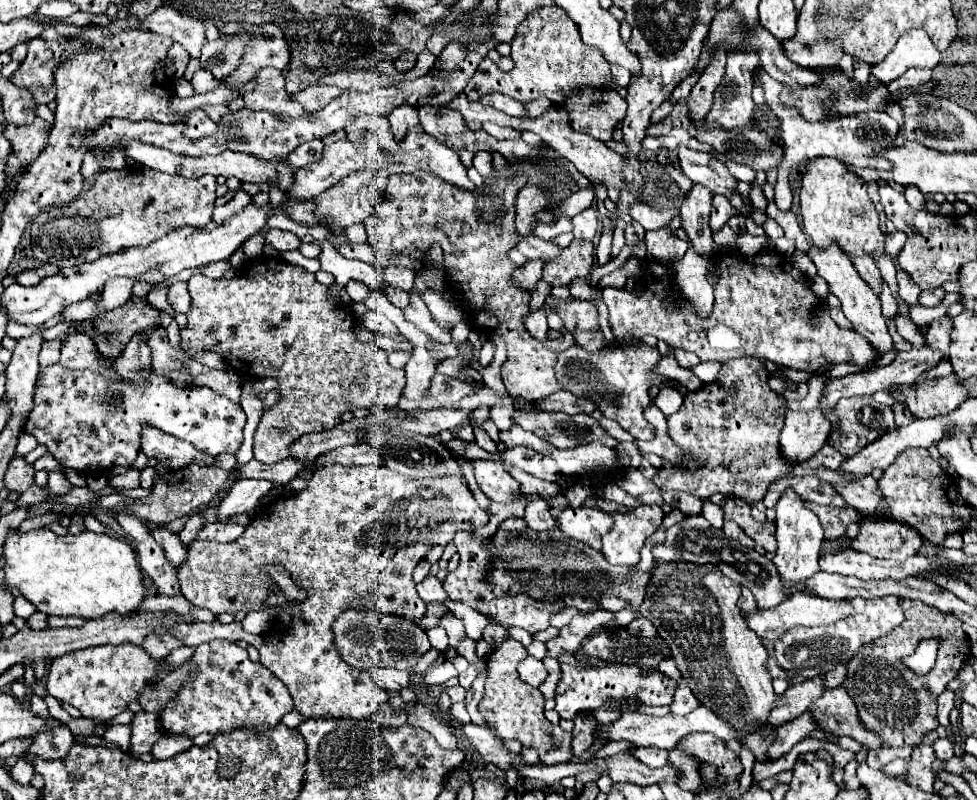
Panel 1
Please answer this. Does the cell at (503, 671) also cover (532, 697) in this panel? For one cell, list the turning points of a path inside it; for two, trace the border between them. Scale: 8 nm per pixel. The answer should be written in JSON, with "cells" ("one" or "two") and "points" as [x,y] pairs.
{"cells":"one","points":[[509,688]]}

